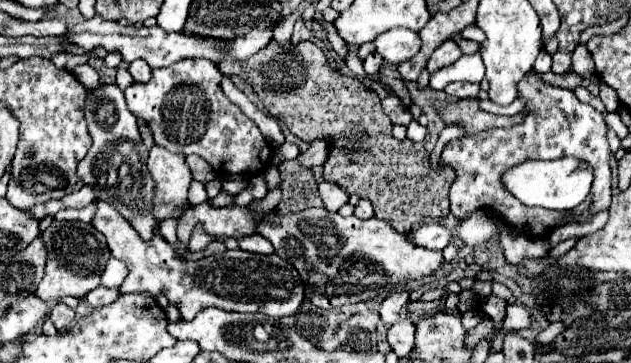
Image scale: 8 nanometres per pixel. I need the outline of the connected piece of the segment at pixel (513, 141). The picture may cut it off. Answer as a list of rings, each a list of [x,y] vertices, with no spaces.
[[[537,72],[527,74],[527,78],[523,78],[523,82],[517,86],[517,90],[519,90],[519,96],[525,98],[525,102],[527,102],[527,106],[525,106],[527,120],[523,124],[511,126],[511,128],[489,128],[489,130],[483,130],[483,132],[473,134],[473,136],[453,140],[443,148],[443,154],[441,154],[443,162],[449,164],[457,172],[457,178],[455,178],[455,182],[451,186],[451,192],[449,192],[453,216],[457,220],[463,220],[463,218],[469,218],[475,210],[493,210],[495,214],[505,216],[507,222],[511,226],[519,228],[523,234],[541,236],[541,234],[551,232],[555,228],[555,222],[563,216],[563,212],[523,206],[519,200],[511,198],[511,194],[507,194],[507,190],[503,190],[499,186],[499,172],[503,172],[507,166],[515,166],[515,164],[525,162],[525,160],[553,160],[553,158],[561,158],[561,156],[583,158],[595,170],[593,204],[589,206],[587,212],[581,214],[581,220],[589,220],[597,212],[609,208],[609,204],[611,204],[611,156],[613,156],[613,152],[611,152],[609,142],[607,142],[607,130],[609,128],[603,120],[603,114],[597,112],[593,106],[579,102],[573,92],[567,92],[567,90],[561,90],[561,88],[555,88],[555,86],[543,82],[541,74],[537,74]]]

